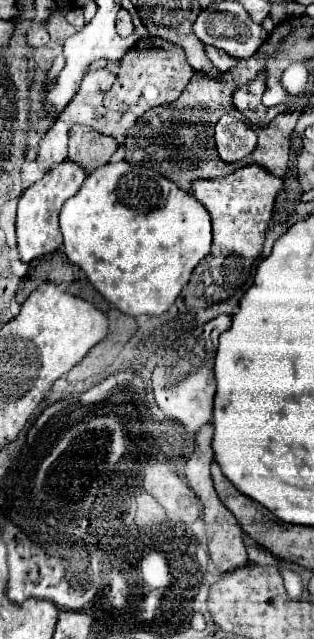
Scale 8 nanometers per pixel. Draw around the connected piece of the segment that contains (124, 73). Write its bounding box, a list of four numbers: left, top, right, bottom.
[103,38,195,116]

